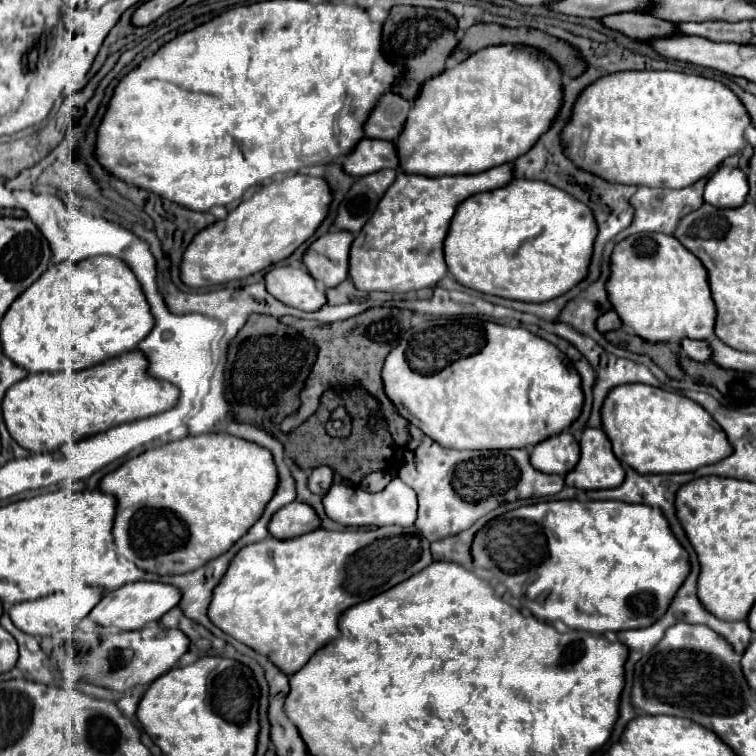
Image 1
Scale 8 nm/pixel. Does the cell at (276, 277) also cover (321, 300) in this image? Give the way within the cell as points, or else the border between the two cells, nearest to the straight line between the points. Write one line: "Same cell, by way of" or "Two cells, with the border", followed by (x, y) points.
Same cell, by way of (316, 302)

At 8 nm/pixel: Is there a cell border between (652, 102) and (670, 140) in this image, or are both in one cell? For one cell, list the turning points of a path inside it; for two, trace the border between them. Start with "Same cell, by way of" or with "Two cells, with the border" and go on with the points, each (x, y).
Same cell, by way of (661, 120)

